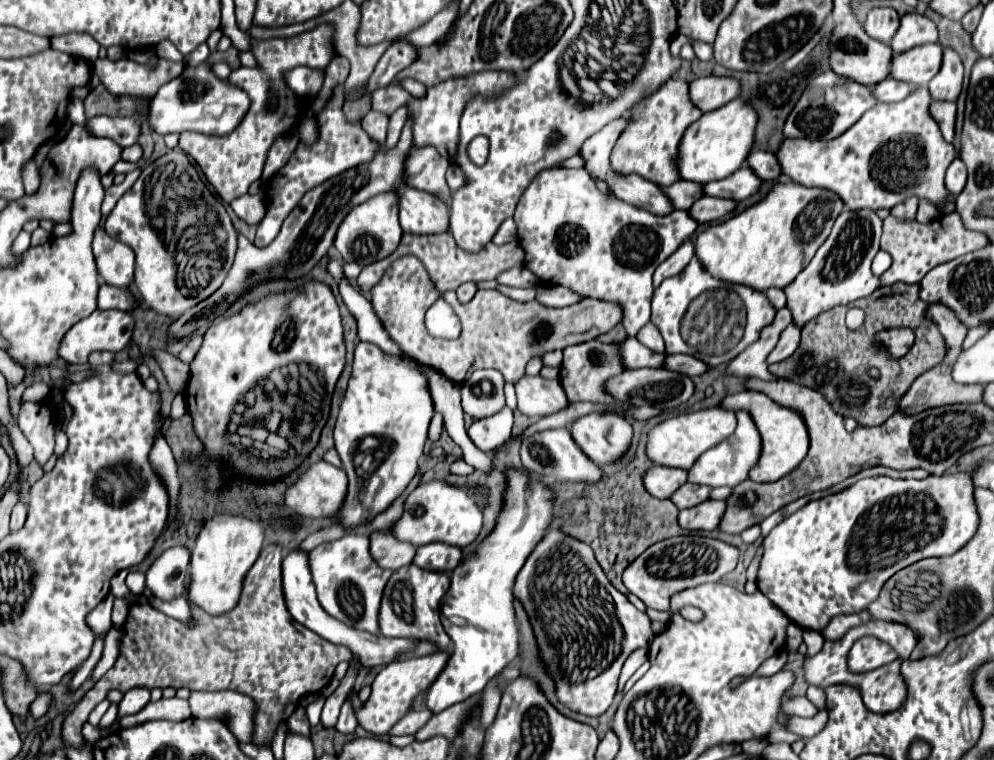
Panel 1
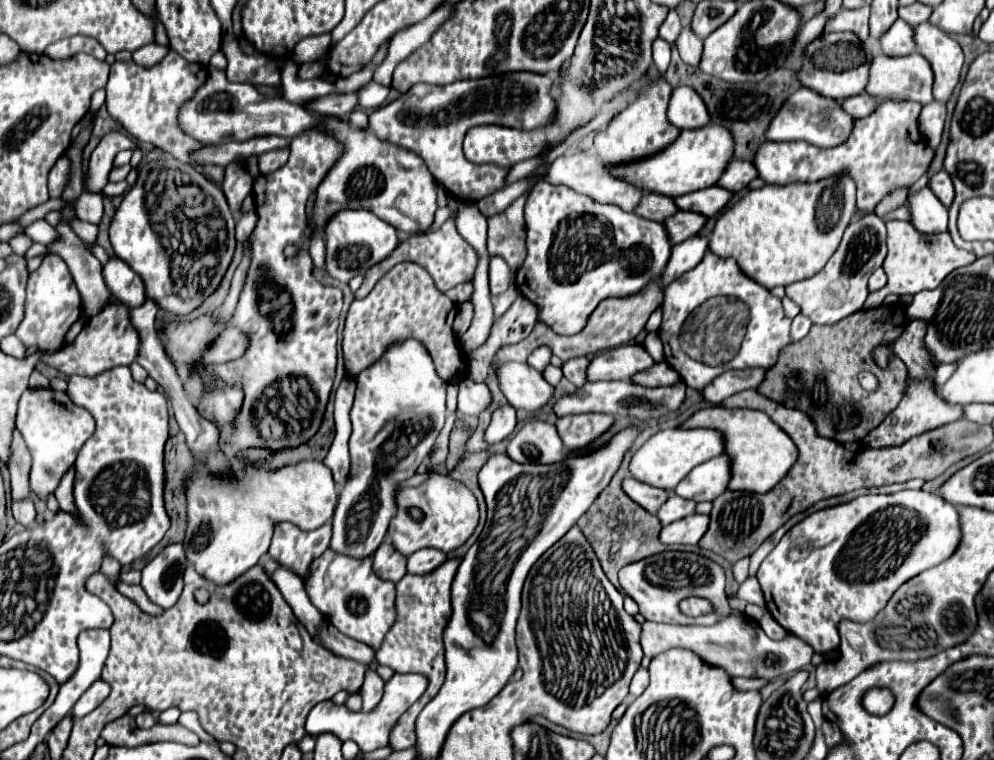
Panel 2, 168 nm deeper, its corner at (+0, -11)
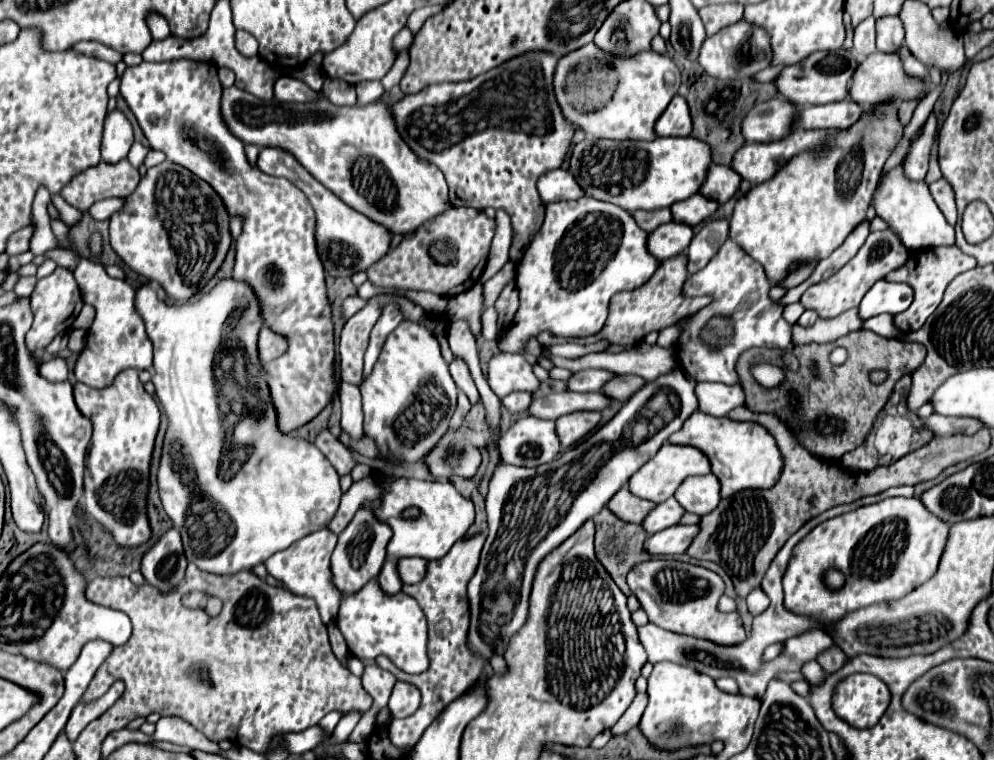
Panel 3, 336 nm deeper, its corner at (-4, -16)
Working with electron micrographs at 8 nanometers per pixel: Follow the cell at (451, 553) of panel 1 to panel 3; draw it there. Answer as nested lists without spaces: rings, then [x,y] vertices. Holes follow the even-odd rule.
[[[401,558],[397,562],[397,572],[405,584],[417,584],[427,572],[427,562],[423,558]]]

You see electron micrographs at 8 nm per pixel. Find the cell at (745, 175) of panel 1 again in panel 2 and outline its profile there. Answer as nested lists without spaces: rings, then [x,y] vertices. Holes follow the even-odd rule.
[[[715,185],[715,187],[707,187],[703,191],[693,191],[689,195],[681,195],[675,199],[675,205],[681,211],[693,211],[693,213],[701,213],[705,217],[713,217],[727,205],[729,199],[731,199],[731,193],[727,189],[721,189]]]

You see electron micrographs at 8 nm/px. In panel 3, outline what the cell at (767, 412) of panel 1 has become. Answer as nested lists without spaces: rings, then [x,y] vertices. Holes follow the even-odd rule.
[[[697,410],[685,420],[679,432],[669,436],[669,442],[695,446],[707,454],[707,458],[711,460],[711,470],[721,482],[723,498],[741,490],[773,488],[779,480],[779,472],[783,470],[783,456],[775,444],[775,438],[755,422],[737,422],[729,416],[713,418],[711,414]]]

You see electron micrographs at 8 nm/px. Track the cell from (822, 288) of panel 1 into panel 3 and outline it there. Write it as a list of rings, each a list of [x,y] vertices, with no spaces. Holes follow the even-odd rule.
[[[883,230],[883,232],[871,232],[865,240],[865,244],[859,248],[859,252],[837,272],[833,274],[829,280],[811,286],[809,290],[805,290],[805,294],[801,296],[801,304],[807,310],[815,310],[819,314],[819,318],[823,320],[831,320],[837,318],[839,314],[857,308],[859,300],[867,294],[867,290],[879,280],[885,278],[887,272],[895,270],[897,266],[901,266],[907,260],[909,250],[899,242],[899,238],[891,232],[891,230]]]

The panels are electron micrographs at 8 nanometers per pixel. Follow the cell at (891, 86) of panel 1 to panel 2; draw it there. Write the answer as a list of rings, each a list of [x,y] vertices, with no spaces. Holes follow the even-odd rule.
[[[859,93],[859,95],[853,95],[853,97],[845,99],[845,101],[841,103],[841,109],[843,109],[845,113],[849,113],[851,117],[859,119],[859,117],[865,117],[867,113],[871,113],[873,107],[875,107],[875,103],[879,103],[879,101],[877,101],[877,99],[871,99],[871,95]]]

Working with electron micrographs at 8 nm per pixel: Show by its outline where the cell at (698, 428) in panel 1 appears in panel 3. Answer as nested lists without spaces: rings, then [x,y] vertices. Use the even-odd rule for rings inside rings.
[[[667,442],[667,444],[663,444],[663,448],[659,448],[659,452],[647,464],[643,464],[643,468],[639,468],[639,472],[635,472],[635,476],[631,476],[629,490],[639,498],[659,504],[659,502],[665,502],[667,498],[671,498],[687,476],[709,474],[709,472],[711,472],[711,462],[699,448],[677,446],[677,444]]]

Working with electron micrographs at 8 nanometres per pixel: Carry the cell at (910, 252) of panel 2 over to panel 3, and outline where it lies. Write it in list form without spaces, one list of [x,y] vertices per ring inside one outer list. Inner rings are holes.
[[[957,246],[921,248],[921,250],[909,252],[907,262],[905,262],[903,266],[895,268],[895,272],[889,272],[889,274],[885,276],[885,280],[889,280],[889,282],[905,282],[905,284],[909,284],[909,286],[913,288],[913,292],[915,292],[913,304],[911,304],[905,312],[901,312],[901,314],[895,316],[895,326],[897,326],[901,332],[905,332],[905,334],[907,334],[907,332],[913,332],[913,330],[919,330],[919,328],[925,324],[925,320],[937,310],[937,306],[939,306],[939,302],[941,302],[941,298],[943,298],[943,292],[945,292],[945,288],[949,286],[949,282],[951,282],[957,274],[961,274],[961,272],[965,272],[965,270],[971,270],[971,268],[975,268],[975,266],[977,266],[977,262],[975,262],[971,256],[963,254]]]

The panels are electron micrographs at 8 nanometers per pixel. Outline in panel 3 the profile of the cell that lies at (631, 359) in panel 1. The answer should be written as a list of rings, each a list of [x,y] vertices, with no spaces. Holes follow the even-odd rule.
[[[583,370],[583,372],[575,372],[567,384],[569,384],[569,390],[573,392],[599,392],[599,388],[607,384],[611,376],[613,374],[605,370]]]

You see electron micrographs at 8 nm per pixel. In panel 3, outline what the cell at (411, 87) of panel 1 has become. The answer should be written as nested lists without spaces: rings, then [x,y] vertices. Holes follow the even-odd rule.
[[[379,80],[359,82],[355,88],[357,88],[357,102],[359,102],[361,106],[367,106],[367,104],[377,102],[377,100],[383,96],[383,92],[385,92]]]

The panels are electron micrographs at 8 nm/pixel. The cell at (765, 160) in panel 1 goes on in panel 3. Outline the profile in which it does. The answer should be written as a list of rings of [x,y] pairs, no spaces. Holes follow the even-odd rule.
[[[715,164],[709,168],[707,180],[699,192],[705,198],[711,198],[711,200],[717,200],[723,204],[735,196],[735,192],[739,190],[739,184],[741,184],[741,176],[731,166],[719,168],[719,164]]]

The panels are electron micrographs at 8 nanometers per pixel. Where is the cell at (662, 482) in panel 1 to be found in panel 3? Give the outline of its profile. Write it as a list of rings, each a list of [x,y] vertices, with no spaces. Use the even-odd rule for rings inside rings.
[[[623,486],[611,500],[609,500],[609,510],[619,516],[621,520],[627,520],[627,522],[637,522],[641,524],[647,516],[647,512],[651,512],[651,508],[655,508],[653,502],[649,500],[643,500],[643,498],[637,498],[635,494],[629,492],[627,486]]]

